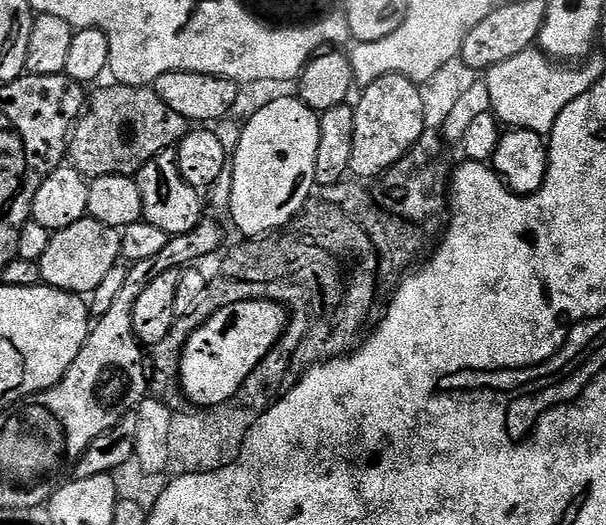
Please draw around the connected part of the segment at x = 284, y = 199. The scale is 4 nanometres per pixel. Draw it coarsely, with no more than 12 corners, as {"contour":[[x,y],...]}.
{"contour":[[282,98],[242,125],[229,217],[263,238],[316,187],[320,113]]}

